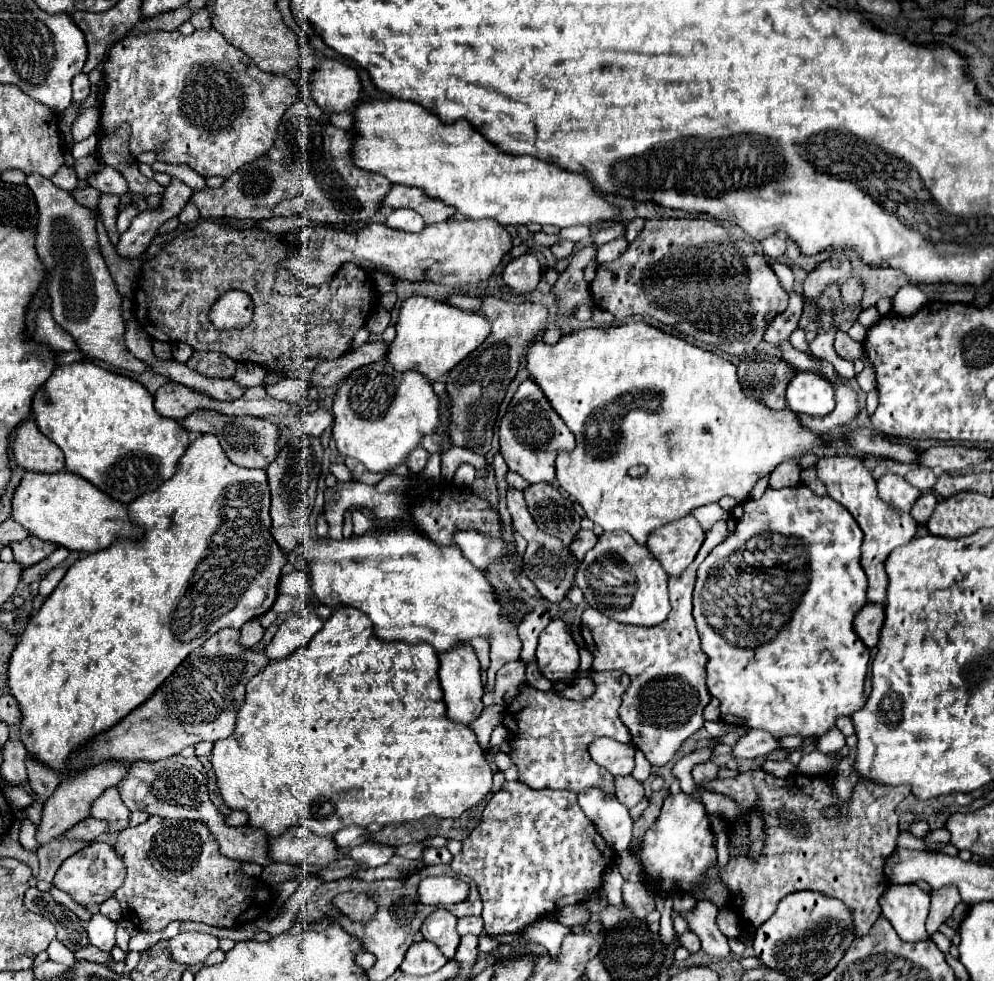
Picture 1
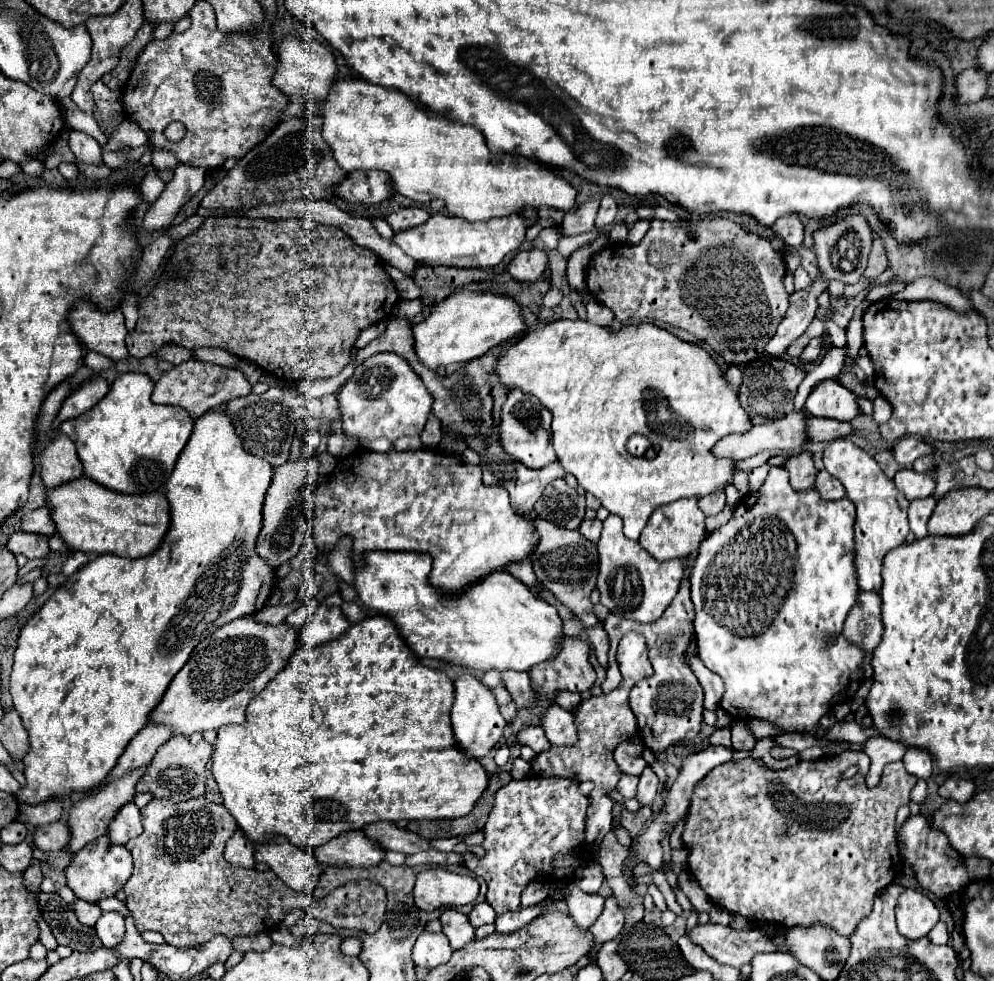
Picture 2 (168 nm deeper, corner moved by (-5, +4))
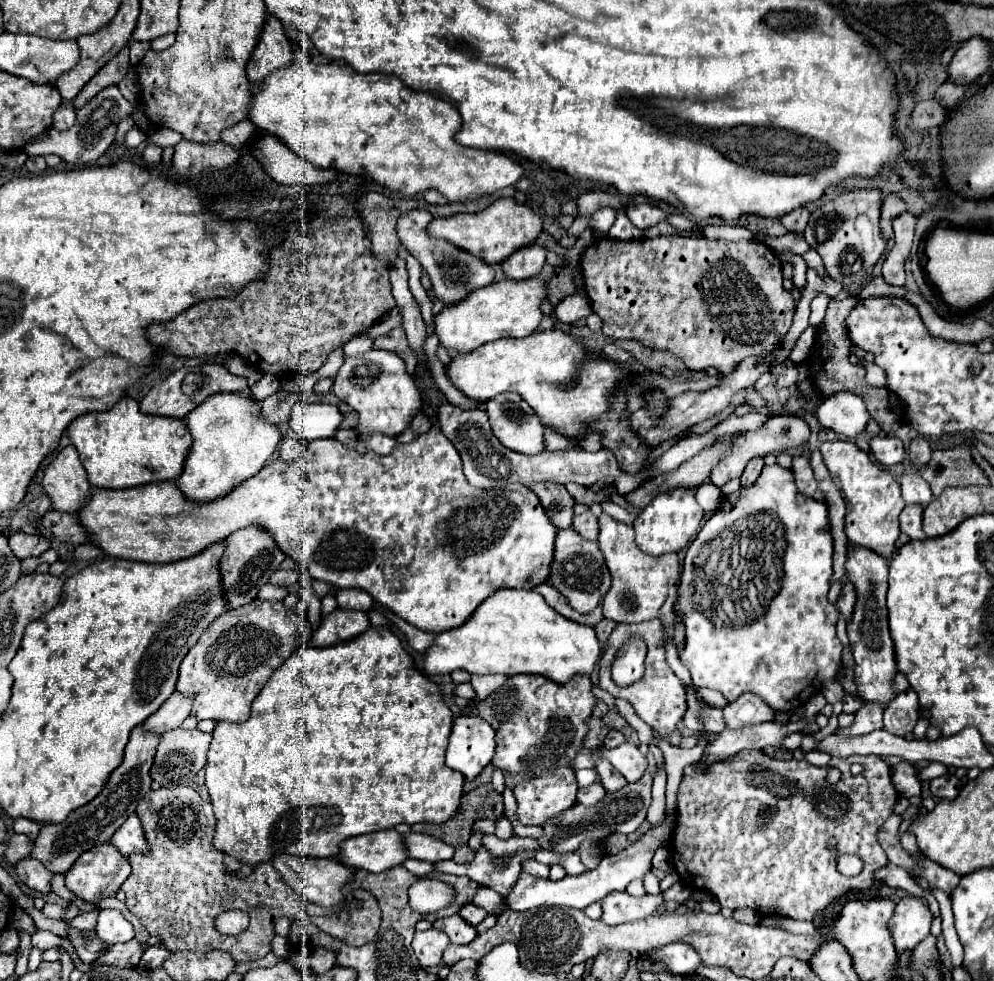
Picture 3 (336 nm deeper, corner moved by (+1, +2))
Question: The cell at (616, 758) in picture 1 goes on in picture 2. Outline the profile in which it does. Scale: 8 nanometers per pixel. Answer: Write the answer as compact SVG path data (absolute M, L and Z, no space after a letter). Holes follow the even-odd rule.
M624 741L614 749L614 761L620 767L622 773L628 775L640 775L642 769L648 765L642 759L642 745L636 741Z

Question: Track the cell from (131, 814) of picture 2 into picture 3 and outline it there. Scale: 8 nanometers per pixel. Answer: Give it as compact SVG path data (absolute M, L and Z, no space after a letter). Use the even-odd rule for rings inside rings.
M130 815L120 825L120 829L112 835L110 843L122 855L128 855L128 853L144 853L148 849L146 839L144 839L144 831L142 831L142 823L140 823L140 819L136 815Z

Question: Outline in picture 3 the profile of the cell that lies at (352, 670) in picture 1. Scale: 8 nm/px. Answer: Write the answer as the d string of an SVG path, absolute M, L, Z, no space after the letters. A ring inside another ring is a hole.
M370 627L364 633L330 645L330 647L304 647L288 657L280 669L268 679L264 689L252 703L252 713L244 723L216 723L212 731L212 743L206 763L206 787L216 815L216 835L214 847L240 859L248 865L258 865L268 861L274 853L292 853L304 857L336 857L342 839L374 833L382 829L392 829L398 823L446 823L458 813L464 775L446 767L444 751L448 745L448 735L452 729L452 711L446 705L438 685L428 681L414 669L412 657L404 651L400 639L386 627Z

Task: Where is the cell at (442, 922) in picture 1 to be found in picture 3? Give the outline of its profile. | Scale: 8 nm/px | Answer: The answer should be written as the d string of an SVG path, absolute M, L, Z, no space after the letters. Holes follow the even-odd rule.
M452 915L452 917L444 917L434 921L434 927L444 931L450 937L452 945L468 945L476 939L476 929L468 927L468 923L464 923L464 919L460 915Z

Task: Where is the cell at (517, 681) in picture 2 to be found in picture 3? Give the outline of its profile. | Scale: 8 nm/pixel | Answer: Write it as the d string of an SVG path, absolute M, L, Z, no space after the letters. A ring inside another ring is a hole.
M472 675L470 685L476 689L480 699L492 697L506 683L506 675Z

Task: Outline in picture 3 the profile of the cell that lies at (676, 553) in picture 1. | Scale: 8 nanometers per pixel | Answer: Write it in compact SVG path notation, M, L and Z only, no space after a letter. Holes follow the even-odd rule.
M676 487L668 493L658 493L648 507L642 509L638 519L634 521L634 531L636 531L636 545L640 551L658 557L664 553L678 553L680 549L688 547L690 541L696 537L700 531L704 511L700 511L700 505L696 503L694 495L686 491L684 487Z

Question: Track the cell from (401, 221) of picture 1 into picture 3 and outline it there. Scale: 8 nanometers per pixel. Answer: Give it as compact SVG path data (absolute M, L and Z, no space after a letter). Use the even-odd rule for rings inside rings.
M408 211L408 213L402 213L398 217L398 221L396 221L396 235L400 237L400 243L428 271L428 275L432 279L432 289L440 297L440 301L444 305L456 303L456 301L464 299L464 295L468 295L468 291L474 291L474 289L490 285L492 279L494 279L494 269L490 265L486 265L484 261L468 255L466 251L460 251L460 249L452 247L450 243L444 243L442 239L436 241L430 235L424 235L426 225L430 221L432 221L432 215L428 211Z

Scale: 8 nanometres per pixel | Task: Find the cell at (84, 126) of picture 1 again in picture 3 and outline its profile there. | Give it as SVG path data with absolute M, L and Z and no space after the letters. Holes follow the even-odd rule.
M60 107L54 115L54 129L56 131L68 131L76 123L76 111L72 107Z

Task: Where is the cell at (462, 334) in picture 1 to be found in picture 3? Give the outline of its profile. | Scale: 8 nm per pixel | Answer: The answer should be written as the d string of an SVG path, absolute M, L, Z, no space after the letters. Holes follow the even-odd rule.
M528 279L528 281L500 281L488 287L476 289L466 295L460 303L446 305L436 317L434 327L438 341L444 349L452 349L452 353L470 353L476 347L482 347L490 341L502 337L526 337L538 329L542 311L540 303L546 299L546 281L544 279Z

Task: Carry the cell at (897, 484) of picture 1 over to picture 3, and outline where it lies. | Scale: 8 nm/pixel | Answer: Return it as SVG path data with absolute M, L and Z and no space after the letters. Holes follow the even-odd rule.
M902 475L900 477L900 487L902 487L902 497L906 503L920 503L928 505L932 501L932 491L930 485L918 475Z

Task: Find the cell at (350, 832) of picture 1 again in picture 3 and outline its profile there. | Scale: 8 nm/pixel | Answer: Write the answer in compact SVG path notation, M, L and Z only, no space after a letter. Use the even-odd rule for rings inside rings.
M406 833L404 845L406 845L408 857L428 861L428 863L452 859L452 855L454 855L454 849L450 845L446 845L440 839L430 837L430 835L422 835L422 833Z

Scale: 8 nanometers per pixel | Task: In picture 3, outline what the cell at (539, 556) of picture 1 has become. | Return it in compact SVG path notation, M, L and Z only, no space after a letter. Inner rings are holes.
M572 527L558 529L556 541L554 541L554 557L550 563L548 583L554 589L558 589L568 599L568 605L572 605L578 613L582 613L582 615L592 613L596 609L598 601L606 595L606 591L610 587L608 567L604 563L602 553L598 555L598 543L580 537Z

